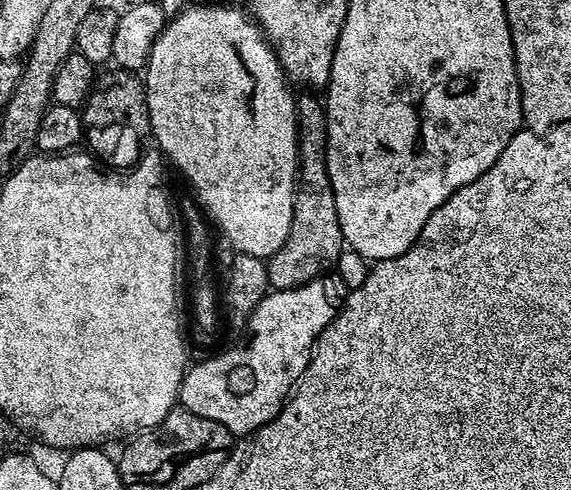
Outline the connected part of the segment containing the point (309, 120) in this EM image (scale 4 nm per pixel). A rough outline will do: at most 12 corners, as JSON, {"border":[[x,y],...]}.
{"border":[[297,100],[297,188],[273,290],[324,276],[346,251],[327,170],[325,106]]}

